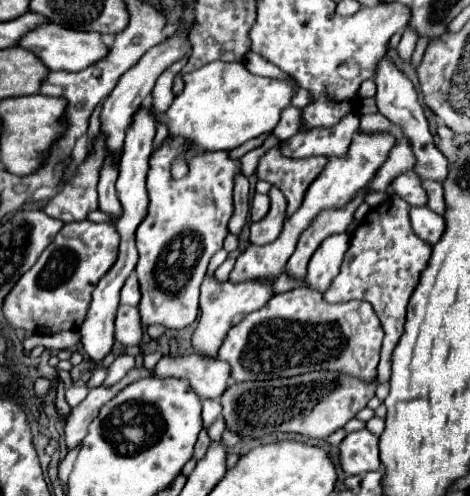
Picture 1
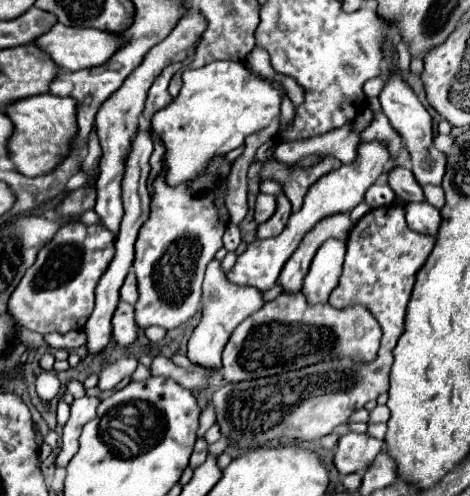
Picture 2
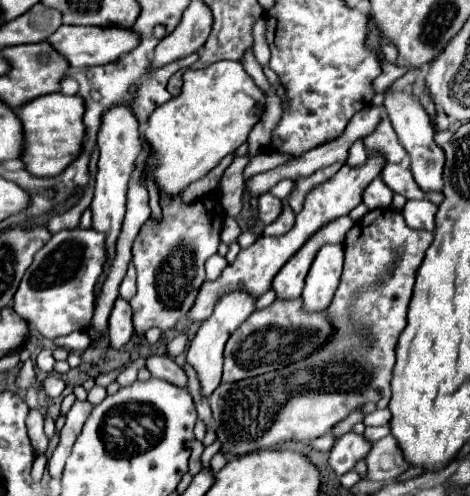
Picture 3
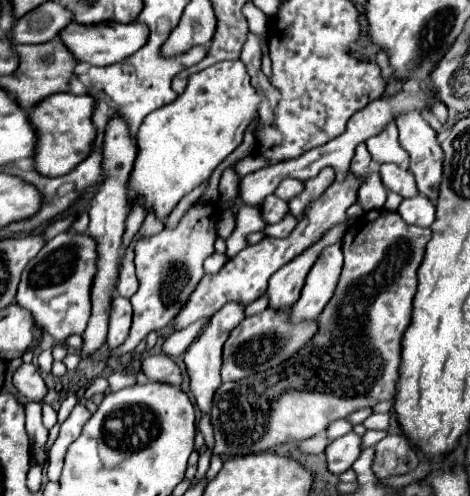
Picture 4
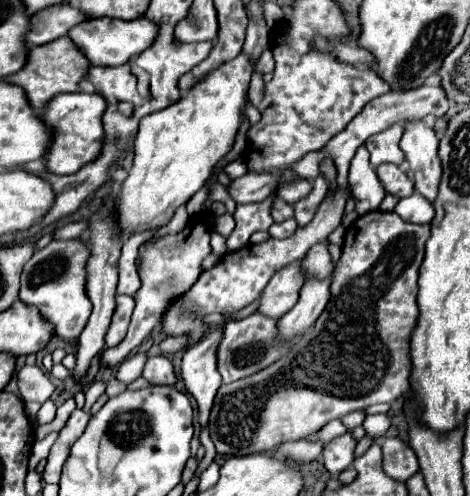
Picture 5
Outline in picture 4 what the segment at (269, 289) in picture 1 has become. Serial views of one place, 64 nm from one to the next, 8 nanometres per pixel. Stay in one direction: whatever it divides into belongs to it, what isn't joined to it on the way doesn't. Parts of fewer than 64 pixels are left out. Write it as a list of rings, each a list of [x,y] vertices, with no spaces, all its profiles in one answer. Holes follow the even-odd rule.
[[[214,252],[212,256],[208,256],[204,261],[203,267],[206,274],[216,274],[228,261],[225,254]],[[228,302],[224,304],[224,308],[220,308],[210,322],[206,324],[206,328],[200,332],[200,336],[188,346],[188,350],[184,352],[184,362],[186,362],[186,370],[190,376],[190,388],[192,394],[196,398],[196,404],[200,406],[202,412],[210,412],[210,400],[216,392],[216,388],[222,384],[220,382],[220,368],[222,368],[222,346],[228,338],[228,332],[232,328],[236,328],[236,324],[240,324],[240,320],[246,318],[244,314],[244,306],[236,304],[236,302]]]

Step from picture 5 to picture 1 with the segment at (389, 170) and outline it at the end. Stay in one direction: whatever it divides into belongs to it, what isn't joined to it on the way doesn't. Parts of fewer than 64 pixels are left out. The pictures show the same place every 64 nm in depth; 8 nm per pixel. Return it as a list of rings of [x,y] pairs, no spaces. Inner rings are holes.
[[[410,170],[406,174],[400,174],[392,182],[392,190],[398,196],[402,196],[410,206],[426,206],[426,202],[428,202],[428,196],[422,188],[422,180],[414,170]]]

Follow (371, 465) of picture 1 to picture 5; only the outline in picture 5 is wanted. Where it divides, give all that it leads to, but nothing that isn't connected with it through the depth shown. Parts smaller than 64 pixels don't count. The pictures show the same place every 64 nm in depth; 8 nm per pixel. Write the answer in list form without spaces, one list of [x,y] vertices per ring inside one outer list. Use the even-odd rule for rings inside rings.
[[[350,432],[334,438],[324,446],[324,466],[332,476],[338,476],[342,470],[350,468],[354,462],[356,440]]]

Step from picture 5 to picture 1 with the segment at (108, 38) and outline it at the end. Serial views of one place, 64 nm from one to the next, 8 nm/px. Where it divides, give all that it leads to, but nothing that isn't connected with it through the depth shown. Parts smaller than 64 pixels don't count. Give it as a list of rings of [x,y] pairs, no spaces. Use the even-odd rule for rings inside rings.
[[[52,22],[42,24],[36,32],[30,32],[28,36],[24,36],[24,40],[20,40],[18,46],[28,48],[30,52],[36,52],[36,56],[40,56],[44,64],[48,64],[48,70],[66,70],[66,72],[84,70],[90,64],[104,58],[104,54],[108,52],[98,32],[76,32],[76,30],[68,30]]]

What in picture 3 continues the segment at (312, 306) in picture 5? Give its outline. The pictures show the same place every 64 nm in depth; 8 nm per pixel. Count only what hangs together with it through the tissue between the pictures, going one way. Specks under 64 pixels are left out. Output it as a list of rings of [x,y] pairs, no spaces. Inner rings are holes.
[[[326,244],[318,250],[302,292],[304,310],[312,312],[330,306],[330,300],[340,282],[342,260],[344,260],[342,244]]]

